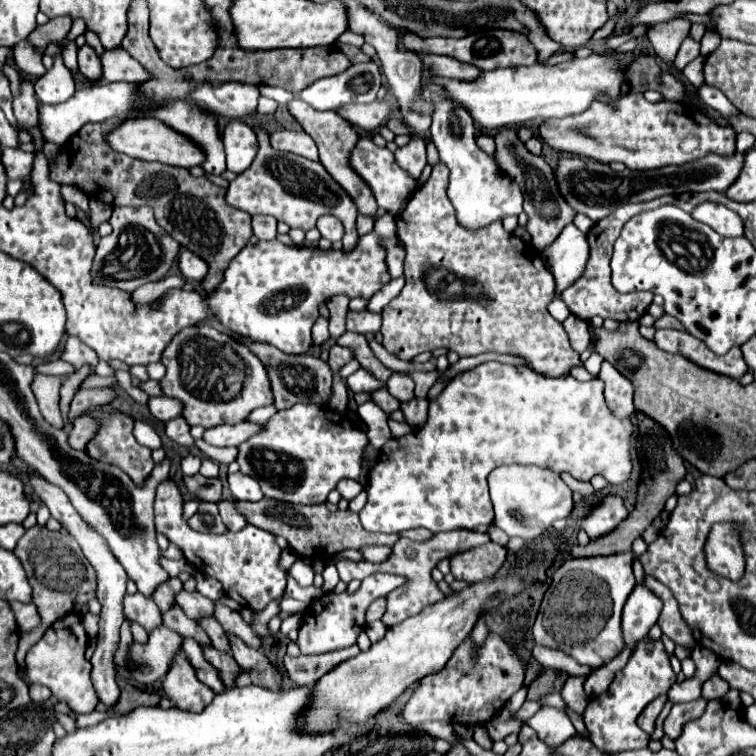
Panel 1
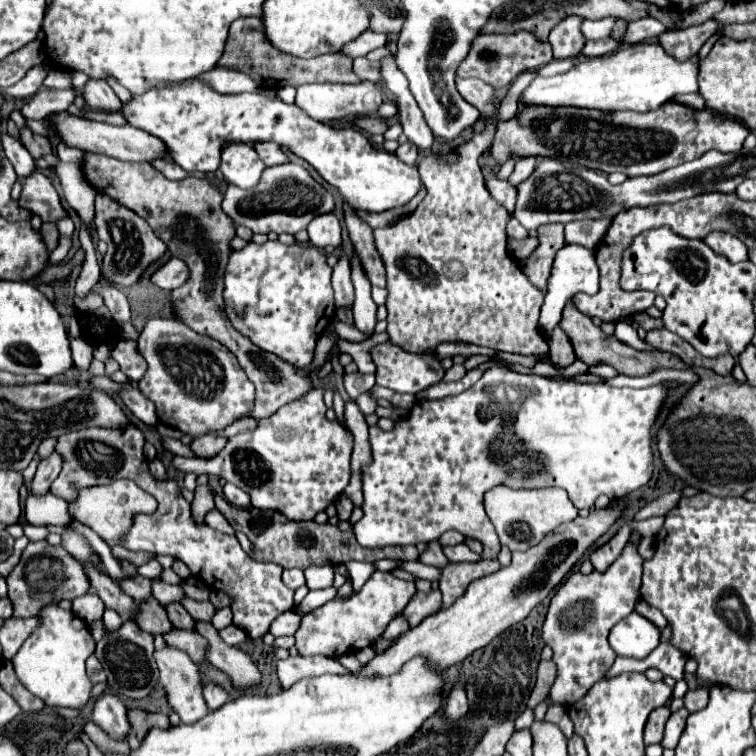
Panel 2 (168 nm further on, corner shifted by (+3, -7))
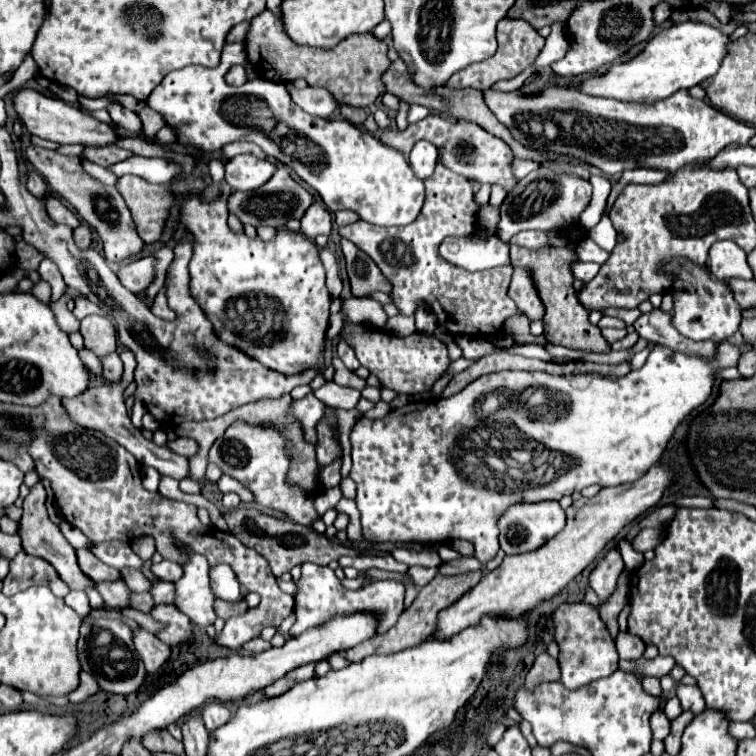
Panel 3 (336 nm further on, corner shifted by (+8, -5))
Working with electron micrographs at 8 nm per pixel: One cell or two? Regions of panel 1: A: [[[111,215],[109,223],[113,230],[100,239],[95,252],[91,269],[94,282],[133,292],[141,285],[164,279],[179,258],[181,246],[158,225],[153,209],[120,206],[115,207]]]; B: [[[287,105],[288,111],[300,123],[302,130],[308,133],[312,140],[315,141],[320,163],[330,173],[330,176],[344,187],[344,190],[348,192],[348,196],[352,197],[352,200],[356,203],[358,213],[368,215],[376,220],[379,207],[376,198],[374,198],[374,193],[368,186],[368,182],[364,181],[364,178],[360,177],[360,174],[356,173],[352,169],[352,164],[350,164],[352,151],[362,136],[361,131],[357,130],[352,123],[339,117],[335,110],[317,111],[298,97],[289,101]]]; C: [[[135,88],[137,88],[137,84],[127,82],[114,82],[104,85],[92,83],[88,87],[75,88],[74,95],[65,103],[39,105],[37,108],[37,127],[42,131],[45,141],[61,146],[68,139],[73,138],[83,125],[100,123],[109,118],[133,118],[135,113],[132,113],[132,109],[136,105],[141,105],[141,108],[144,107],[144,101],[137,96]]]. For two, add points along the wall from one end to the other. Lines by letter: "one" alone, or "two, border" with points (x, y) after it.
A: one
B: one
C: one

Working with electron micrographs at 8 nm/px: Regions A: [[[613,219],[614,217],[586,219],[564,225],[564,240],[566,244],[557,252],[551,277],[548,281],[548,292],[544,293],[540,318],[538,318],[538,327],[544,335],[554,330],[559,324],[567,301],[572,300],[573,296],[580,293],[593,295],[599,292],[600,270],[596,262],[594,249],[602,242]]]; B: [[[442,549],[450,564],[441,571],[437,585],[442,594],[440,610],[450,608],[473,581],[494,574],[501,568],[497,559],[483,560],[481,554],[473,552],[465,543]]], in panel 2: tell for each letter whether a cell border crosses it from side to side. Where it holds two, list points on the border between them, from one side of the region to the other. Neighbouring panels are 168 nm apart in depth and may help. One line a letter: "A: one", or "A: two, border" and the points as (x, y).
A: two, border (566, 243), (576, 242), (593, 249)
B: two, border (481, 559), (471, 562), (450, 563)

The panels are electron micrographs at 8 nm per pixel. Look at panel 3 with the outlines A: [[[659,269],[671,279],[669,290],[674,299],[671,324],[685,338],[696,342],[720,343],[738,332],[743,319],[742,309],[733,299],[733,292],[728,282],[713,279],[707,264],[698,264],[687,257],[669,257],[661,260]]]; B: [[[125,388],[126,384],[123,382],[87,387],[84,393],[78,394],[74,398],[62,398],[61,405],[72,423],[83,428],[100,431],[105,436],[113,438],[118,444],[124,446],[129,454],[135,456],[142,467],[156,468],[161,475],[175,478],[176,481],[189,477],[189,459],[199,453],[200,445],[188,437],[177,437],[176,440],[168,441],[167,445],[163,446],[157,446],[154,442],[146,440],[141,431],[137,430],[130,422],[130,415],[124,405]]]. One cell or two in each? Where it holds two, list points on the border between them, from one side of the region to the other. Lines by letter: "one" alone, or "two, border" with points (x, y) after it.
A: one
B: two, border (167, 444), (169, 449), (188, 459)

